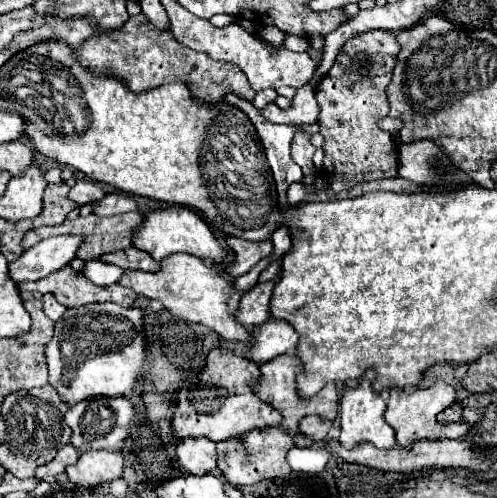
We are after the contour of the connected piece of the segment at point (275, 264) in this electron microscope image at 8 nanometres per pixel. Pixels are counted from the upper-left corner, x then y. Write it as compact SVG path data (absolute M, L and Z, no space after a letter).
M281 258L273 261L259 276L258 283L270 281L279 274L281 270Z

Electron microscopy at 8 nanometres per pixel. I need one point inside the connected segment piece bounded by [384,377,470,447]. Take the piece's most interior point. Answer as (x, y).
(412, 412)

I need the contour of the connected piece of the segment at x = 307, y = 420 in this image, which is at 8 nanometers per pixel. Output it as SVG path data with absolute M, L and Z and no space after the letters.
M310 415L310 417L302 417L298 427L300 427L300 431L302 431L304 435L308 435L308 437L312 437L312 439L326 439L326 435L328 435L328 431L330 431L330 427L332 427L332 421Z

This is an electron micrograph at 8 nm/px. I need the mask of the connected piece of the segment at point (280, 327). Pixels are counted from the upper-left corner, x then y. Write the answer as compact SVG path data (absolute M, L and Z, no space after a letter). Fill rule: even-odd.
M270 319L258 327L254 327L252 331L254 345L250 347L250 353L248 353L248 357L254 363L264 363L284 353L296 353L298 333L290 323L280 319ZM258 327L260 327L260 333L258 333Z

